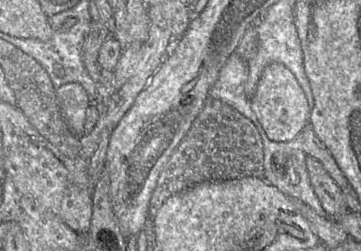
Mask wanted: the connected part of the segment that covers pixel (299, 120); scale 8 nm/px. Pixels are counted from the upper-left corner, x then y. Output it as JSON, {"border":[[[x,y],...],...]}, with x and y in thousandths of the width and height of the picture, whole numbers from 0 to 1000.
{"border":[[[770,247],[729,275],[695,426],[740,550],[756,566],[814,554],[856,486],[856,426],[837,355],[806,283]]]}

